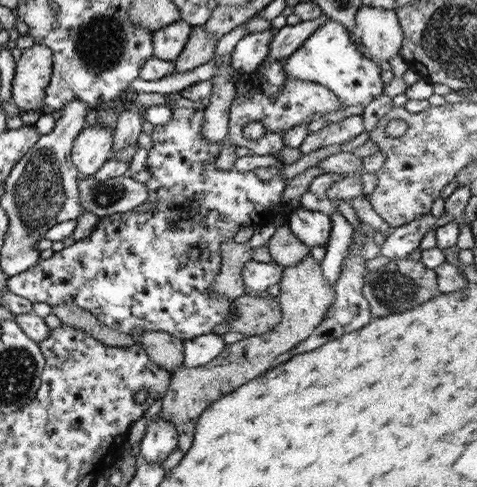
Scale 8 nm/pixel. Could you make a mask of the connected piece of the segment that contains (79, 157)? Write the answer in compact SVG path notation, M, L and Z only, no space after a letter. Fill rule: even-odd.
M101 123L84 125L77 133L70 149L70 160L80 176L95 175L110 159L112 132Z

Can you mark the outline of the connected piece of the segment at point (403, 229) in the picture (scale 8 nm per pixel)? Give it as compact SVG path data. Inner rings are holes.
M429 213L423 214L419 220L392 228L383 244L380 245L380 255L387 256L391 260L405 259L410 252L419 246L419 241L425 232L454 221L453 216L446 213L441 214L439 218L435 218Z

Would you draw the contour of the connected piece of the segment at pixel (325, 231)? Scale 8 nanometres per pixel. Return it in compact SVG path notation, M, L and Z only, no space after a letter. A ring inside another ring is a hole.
M287 207L285 213L288 215L286 225L304 245L312 248L328 242L331 221L325 214L298 207Z

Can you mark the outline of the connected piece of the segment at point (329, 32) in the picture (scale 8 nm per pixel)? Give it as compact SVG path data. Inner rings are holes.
M325 19L289 56L282 66L286 78L310 80L322 84L336 97L340 106L365 106L382 94L383 83L379 79L377 61L361 55L355 43L349 39L346 28L339 22Z

